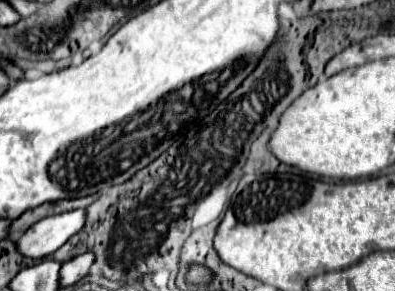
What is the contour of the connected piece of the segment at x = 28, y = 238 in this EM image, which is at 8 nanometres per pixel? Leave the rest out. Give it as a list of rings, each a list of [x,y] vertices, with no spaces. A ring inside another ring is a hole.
[[[75,209],[61,215],[45,217],[31,225],[17,241],[19,253],[31,259],[43,259],[57,251],[69,237],[73,237],[85,223],[85,211]]]

